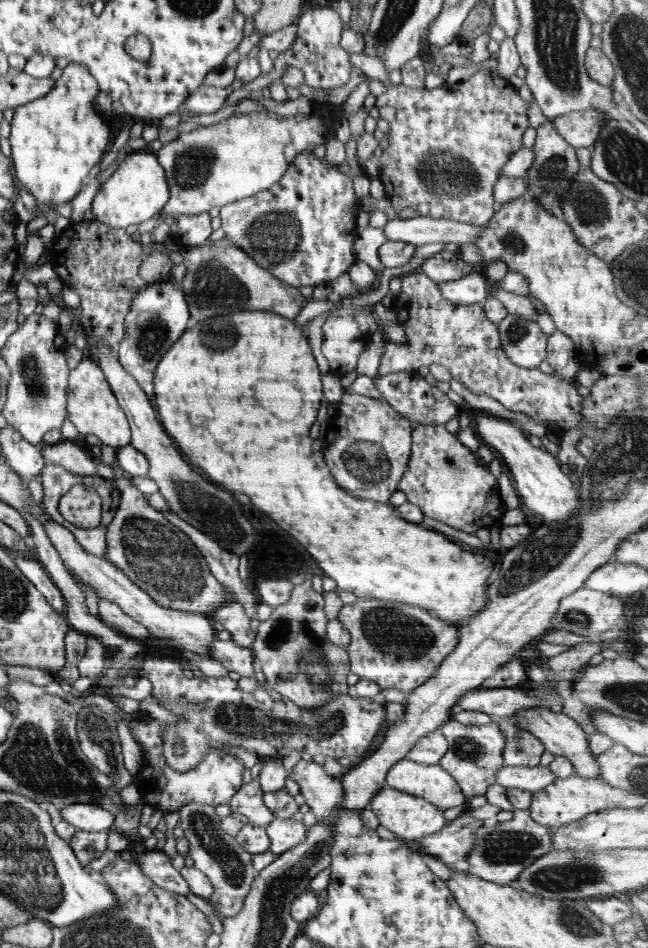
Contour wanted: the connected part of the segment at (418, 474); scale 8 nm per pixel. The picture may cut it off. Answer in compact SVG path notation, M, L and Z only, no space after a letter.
M444 425L413 428L411 455L398 490L404 492L408 503L420 508L424 517L440 520L468 534L491 528L504 516L497 478L477 454L470 452Z

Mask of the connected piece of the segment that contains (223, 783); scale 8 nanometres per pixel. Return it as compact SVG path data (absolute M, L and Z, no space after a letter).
M140 714L135 728L130 729L135 741L145 747L143 763L137 775L138 790L147 805L152 805L167 814L179 811L182 806L190 803L202 803L210 806L229 804L230 799L238 792L242 784L242 772L245 766L236 755L211 750L194 770L178 772L168 766L163 755L162 733L165 731L166 722L152 718L148 714Z

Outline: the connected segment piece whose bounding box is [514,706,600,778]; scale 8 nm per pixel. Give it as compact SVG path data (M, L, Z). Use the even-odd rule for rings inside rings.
M546 706L521 710L514 715L519 717L517 725L522 730L533 734L538 740L541 740L546 751L551 752L553 755L568 758L573 764L574 774L584 778L600 777L600 767L597 758L590 752L587 734L582 731L582 728L572 718L562 712L552 712Z

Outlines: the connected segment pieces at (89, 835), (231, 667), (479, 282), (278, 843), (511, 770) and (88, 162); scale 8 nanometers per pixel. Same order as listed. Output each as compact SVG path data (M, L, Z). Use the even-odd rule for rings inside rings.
M80 829L74 831L69 846L80 865L84 867L103 855L107 850L109 833L110 831L86 832Z
M214 639L210 644L210 657L221 662L229 671L238 672L241 676L255 676L254 654L250 649L233 642L232 639L228 642Z
M480 270L452 281L440 282L439 289L446 301L454 305L483 303L489 296L488 279Z
M274 818L265 829L270 837L269 851L280 855L304 842L308 828L304 823L291 818Z
M538 764L533 767L502 767L497 772L496 784L507 788L519 788L536 793L557 779L548 766Z
M72 62L63 68L62 75L48 94L15 108L9 136L13 174L17 186L26 188L37 203L59 206L70 202L91 176L93 167L102 161L106 148L112 144L115 136L94 101L99 92L98 83L86 65Z

